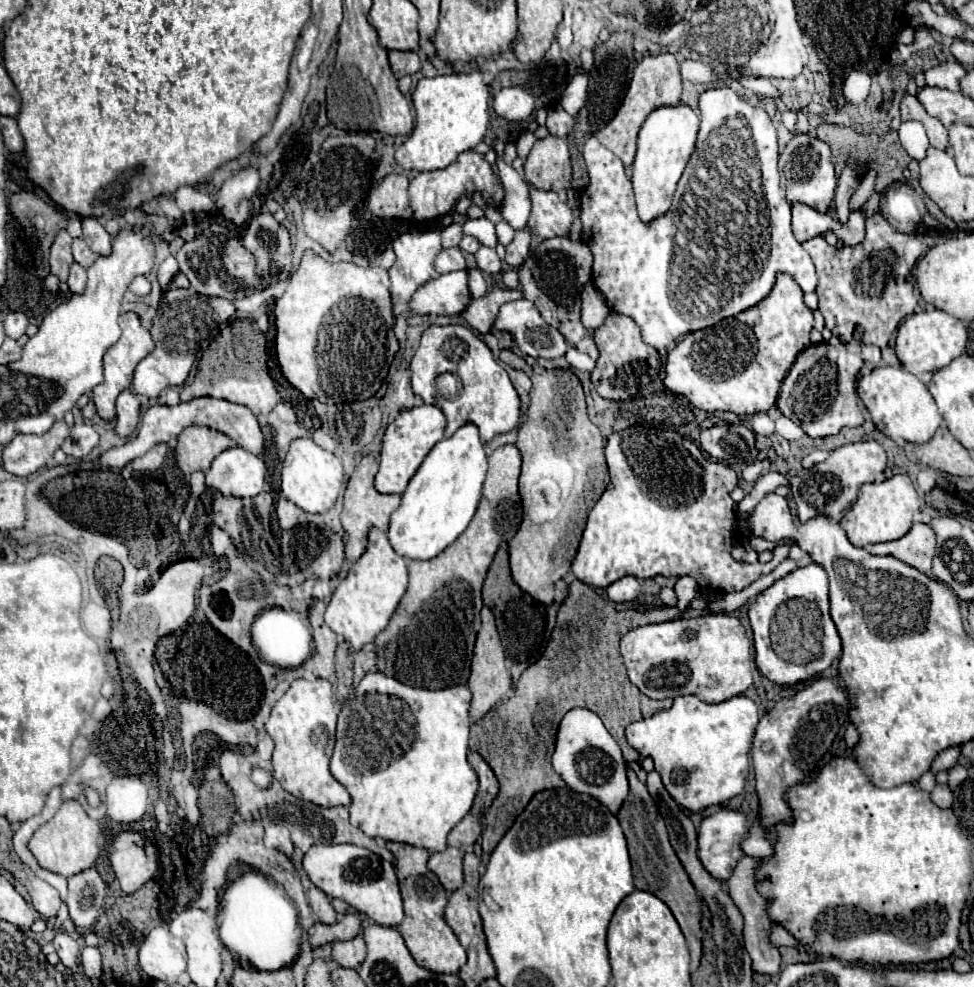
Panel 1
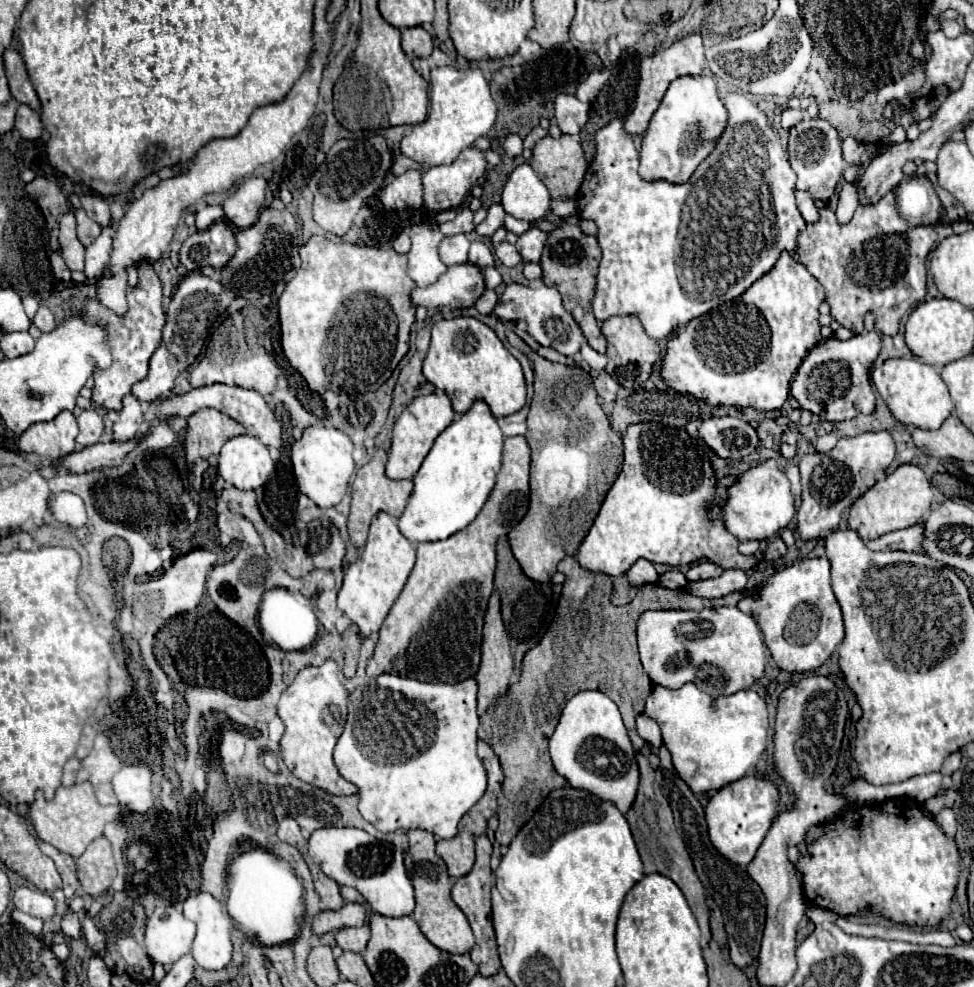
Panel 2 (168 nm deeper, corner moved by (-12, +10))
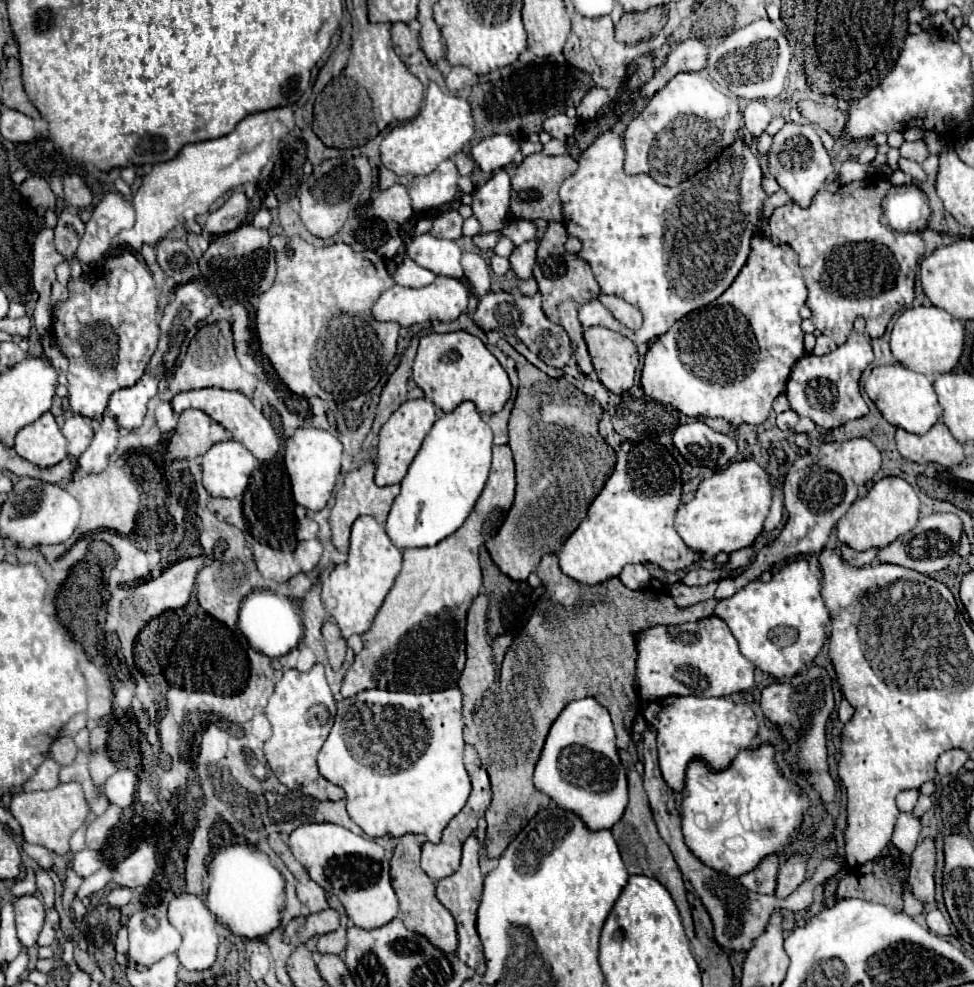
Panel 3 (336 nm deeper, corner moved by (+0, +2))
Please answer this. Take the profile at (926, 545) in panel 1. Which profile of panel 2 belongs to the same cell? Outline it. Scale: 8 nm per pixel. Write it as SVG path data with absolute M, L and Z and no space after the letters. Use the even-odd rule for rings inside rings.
M915 524L905 530L895 530L883 534L875 540L869 540L871 550L905 550L905 552L923 552L923 524Z

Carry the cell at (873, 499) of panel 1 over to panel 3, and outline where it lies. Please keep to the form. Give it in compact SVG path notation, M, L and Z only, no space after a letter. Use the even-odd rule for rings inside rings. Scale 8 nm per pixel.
M883 478L873 484L867 496L857 498L847 514L837 522L837 538L849 548L861 552L869 548L885 548L899 536L915 528L919 516L919 498L911 484L903 478Z

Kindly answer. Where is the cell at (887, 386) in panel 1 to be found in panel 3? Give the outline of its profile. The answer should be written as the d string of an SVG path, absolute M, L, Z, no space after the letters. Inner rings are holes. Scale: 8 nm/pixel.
M896 358L895 361L890 365L874 365L863 388L887 422L913 434L925 434L941 418L941 406L933 390L934 378L939 374L923 376L919 372L907 370Z

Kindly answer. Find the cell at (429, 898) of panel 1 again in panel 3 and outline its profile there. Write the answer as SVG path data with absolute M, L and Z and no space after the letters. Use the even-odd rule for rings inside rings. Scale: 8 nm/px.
M405 834L399 838L397 848L393 850L391 858L391 884L399 900L399 918L405 922L405 926L417 934L423 934L431 940L437 948L443 952L455 952L457 950L457 930L455 920L451 912L437 900L435 896L435 884L433 880L421 870L419 866L421 856L421 844L415 834Z

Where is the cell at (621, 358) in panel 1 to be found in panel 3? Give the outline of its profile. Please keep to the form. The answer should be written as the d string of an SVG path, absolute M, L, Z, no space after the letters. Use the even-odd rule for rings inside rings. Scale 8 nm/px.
M603 326L585 330L585 342L593 358L599 382L615 394L623 394L635 382L639 364L637 346L619 332Z

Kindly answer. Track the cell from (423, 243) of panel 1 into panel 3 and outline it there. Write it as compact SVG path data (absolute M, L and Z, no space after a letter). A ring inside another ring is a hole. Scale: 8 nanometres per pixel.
M405 256L405 262L397 268L395 272L395 282L401 286L409 286L409 288L421 288L431 284L437 278L437 274L433 274L427 268L417 266L409 256Z

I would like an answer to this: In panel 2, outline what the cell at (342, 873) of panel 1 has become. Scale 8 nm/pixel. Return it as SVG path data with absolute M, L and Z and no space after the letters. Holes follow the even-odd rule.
M321 828L309 838L309 856L339 886L351 886L363 894L373 912L381 916L409 916L415 908L413 884L403 866L403 850L381 842L359 828Z

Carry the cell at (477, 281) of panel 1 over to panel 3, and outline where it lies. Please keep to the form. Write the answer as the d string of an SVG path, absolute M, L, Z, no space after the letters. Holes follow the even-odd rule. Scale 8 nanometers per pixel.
M431 234L415 236L407 246L407 256L439 276L463 278L461 248L453 240L439 240Z

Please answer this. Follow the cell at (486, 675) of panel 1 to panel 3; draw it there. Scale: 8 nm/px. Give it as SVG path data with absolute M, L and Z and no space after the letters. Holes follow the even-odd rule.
M479 594L473 600L471 608L467 610L467 628L465 628L465 636L467 636L467 662L465 662L465 668L463 668L461 678L459 678L459 690L463 692L463 716L471 716L473 714L475 704L483 698L485 690L495 680L493 652L491 652L491 644L489 644L489 638L487 638L485 614L487 614L487 596Z

